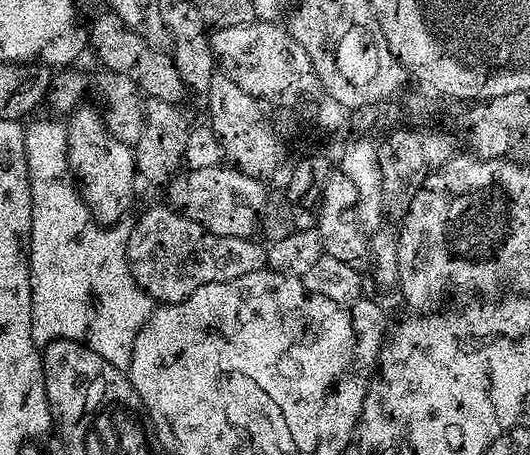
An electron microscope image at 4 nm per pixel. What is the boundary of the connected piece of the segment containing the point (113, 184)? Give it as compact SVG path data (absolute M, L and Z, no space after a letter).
M79 105L74 108L66 123L66 152L68 153L68 165L70 173L74 177L75 184L86 206L90 209L90 215L94 220L103 225L113 225L123 222L127 217L126 210L130 207L130 198L134 195L134 179L136 180L136 168L134 165L134 152L131 144L116 141L108 133L106 123L102 119L101 110L97 106L86 107Z

